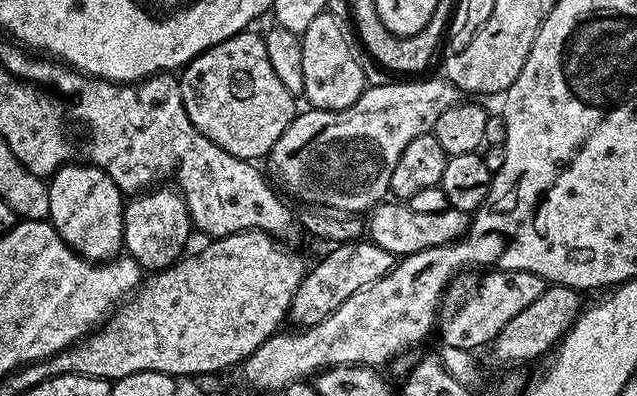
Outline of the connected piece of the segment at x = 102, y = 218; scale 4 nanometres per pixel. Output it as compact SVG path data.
M63 164L48 180L50 221L56 233L90 262L107 262L121 255L124 246L125 197L120 187L93 164Z

